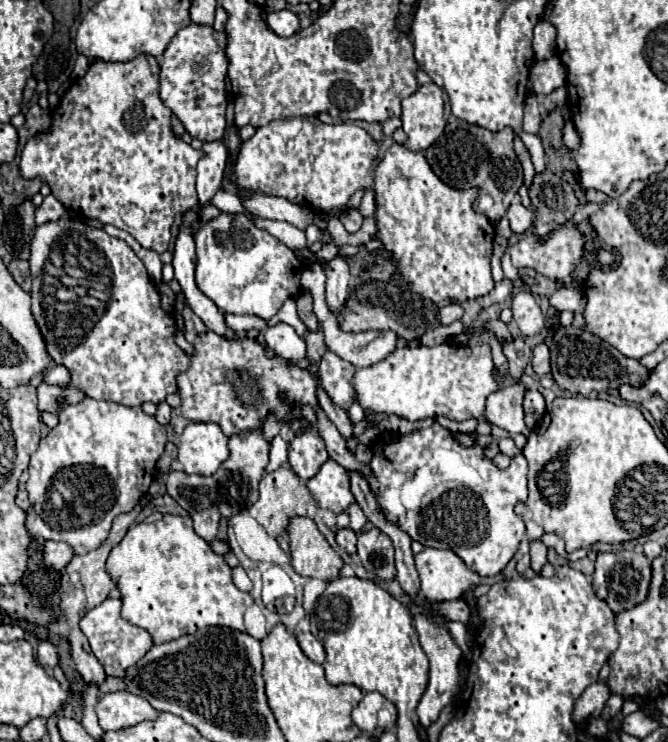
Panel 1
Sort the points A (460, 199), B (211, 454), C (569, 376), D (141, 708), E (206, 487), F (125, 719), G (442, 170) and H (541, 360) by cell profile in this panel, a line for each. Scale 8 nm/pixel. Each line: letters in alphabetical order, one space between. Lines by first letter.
A
B
C
D F
E
G
H

